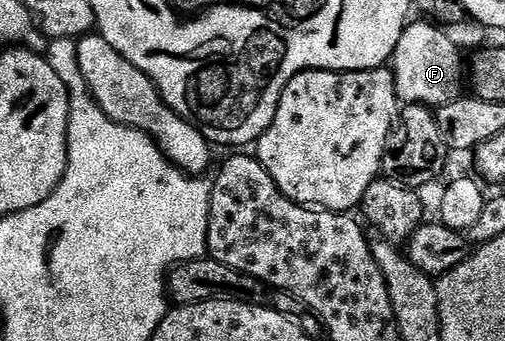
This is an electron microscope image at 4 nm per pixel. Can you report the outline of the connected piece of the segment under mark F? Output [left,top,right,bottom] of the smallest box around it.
[391,19,467,105]

